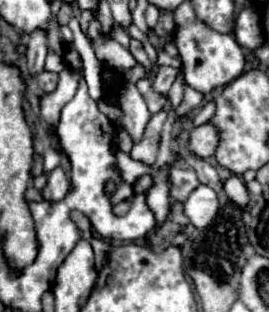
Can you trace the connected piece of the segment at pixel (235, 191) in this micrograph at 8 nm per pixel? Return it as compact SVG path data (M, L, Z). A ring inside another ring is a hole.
M234 173L224 181L224 191L228 195L228 199L232 199L234 203L238 203L240 207L246 207L248 203L248 191L246 191L246 185L240 177L236 177Z

